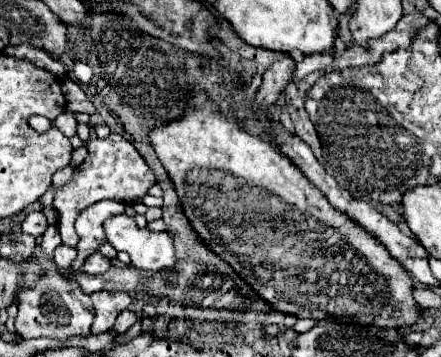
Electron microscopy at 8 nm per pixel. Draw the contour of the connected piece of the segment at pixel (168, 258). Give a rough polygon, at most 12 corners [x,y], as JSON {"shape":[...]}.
{"shape":[[134,217],[104,221],[108,241],[132,265],[160,271],[178,263],[174,235],[138,229]]}

